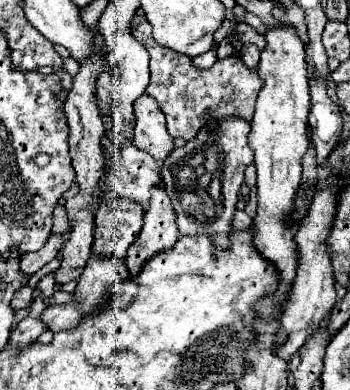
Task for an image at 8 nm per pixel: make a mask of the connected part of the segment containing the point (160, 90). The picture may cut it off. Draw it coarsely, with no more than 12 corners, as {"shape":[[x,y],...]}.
{"shape":[[148,21],[146,93],[172,137],[196,137],[206,115],[252,119],[262,85],[238,55],[196,69],[158,45]]}

